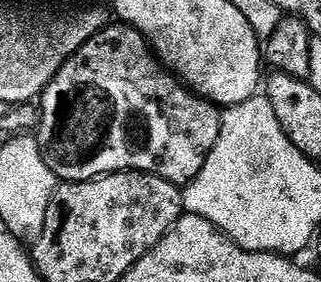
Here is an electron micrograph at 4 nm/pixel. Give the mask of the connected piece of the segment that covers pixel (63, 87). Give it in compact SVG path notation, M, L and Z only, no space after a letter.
M112 22L101 28L96 36L84 41L84 45L54 74L54 78L46 85L38 97L38 123L34 135L42 150L42 158L46 158L46 166L56 175L57 181L81 184L83 180L94 180L97 176L109 176L112 172L149 172L155 176L166 178L171 184L187 186L206 166L206 158L210 158L210 150L214 150L214 142L218 142L220 133L221 109L197 96L189 90L169 69L156 59L155 52L148 44L147 38L137 28L123 22Z

